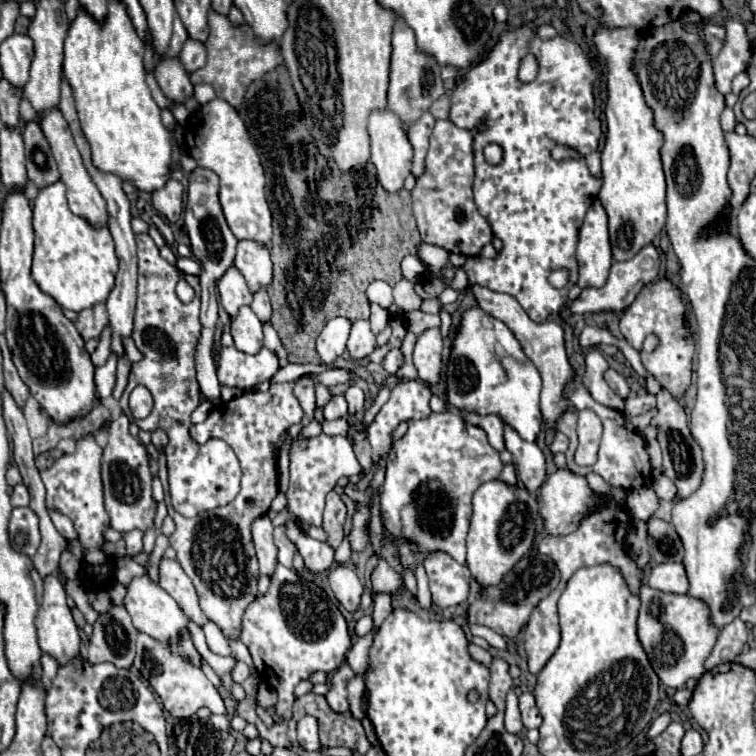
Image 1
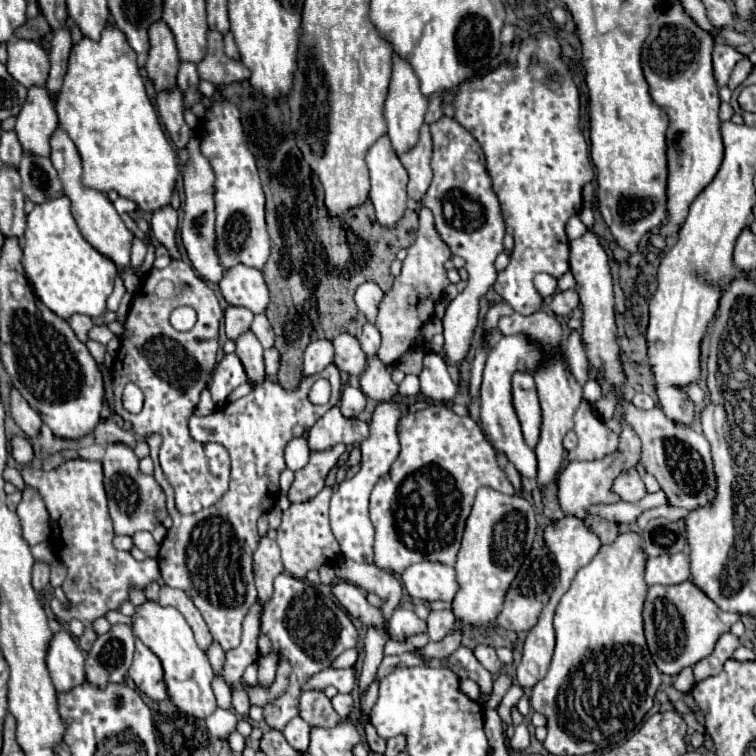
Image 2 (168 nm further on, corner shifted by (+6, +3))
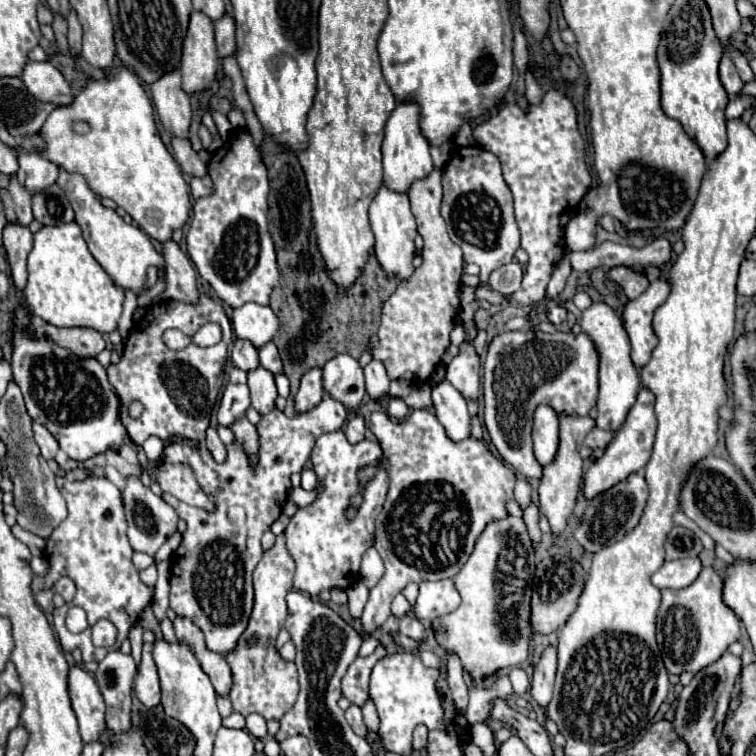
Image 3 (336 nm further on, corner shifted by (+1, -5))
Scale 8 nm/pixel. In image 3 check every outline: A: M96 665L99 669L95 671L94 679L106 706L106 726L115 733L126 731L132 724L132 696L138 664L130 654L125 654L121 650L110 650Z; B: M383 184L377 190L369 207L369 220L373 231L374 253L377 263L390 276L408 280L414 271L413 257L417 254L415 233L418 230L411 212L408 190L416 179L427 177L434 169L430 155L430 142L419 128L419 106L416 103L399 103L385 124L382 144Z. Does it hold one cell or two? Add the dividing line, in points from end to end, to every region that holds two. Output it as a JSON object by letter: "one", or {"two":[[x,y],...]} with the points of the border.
{"A":"one","B":{"two":[[383,184],[395,190],[407,192]]}}

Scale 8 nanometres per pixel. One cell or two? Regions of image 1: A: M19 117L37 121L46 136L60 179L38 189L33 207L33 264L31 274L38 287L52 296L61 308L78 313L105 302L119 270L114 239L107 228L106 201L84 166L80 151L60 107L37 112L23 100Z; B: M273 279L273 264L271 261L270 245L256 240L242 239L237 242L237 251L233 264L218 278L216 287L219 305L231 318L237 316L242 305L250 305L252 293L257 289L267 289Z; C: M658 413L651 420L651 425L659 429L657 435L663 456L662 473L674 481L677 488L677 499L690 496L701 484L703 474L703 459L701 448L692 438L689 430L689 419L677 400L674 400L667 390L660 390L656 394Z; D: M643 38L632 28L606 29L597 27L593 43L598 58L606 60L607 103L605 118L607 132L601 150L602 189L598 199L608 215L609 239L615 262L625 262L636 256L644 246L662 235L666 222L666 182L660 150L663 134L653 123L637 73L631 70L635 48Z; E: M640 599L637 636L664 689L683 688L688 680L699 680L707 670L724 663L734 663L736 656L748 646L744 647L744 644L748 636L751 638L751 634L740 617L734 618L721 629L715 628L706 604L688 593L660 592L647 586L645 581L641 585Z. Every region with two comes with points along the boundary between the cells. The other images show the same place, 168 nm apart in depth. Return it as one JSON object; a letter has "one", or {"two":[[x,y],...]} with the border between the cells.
{"A":{"two":[[60,178],[65,186],[64,193],[69,208],[94,225],[106,226]]},"B":{"two":[[233,262],[245,279],[247,286],[253,292]]},"C":"one","D":"one","E":{"two":[[719,629],[713,648],[704,661],[706,670]]}}

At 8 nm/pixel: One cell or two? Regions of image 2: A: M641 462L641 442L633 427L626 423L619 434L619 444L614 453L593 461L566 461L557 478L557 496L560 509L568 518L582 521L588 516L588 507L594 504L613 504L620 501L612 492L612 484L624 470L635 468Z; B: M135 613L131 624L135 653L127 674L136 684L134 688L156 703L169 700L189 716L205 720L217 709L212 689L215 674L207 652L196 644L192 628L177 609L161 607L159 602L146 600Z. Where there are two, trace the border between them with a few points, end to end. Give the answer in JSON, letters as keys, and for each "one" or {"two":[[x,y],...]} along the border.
{"A":"one","B":{"two":[[135,638],[159,660],[168,699]]}}

